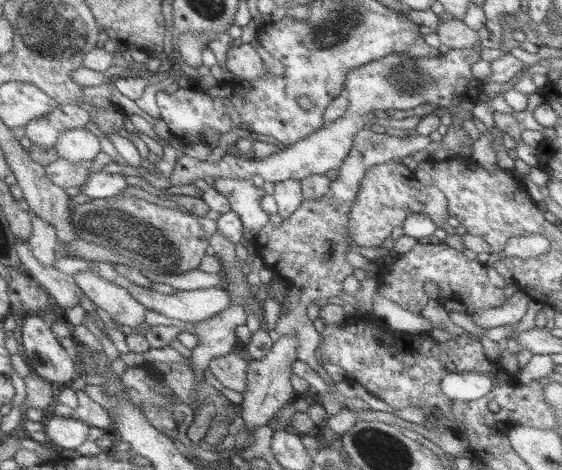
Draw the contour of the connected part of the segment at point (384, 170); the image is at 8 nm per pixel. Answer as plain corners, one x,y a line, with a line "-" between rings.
391,160
371,166
365,171
359,192
349,207
349,237
359,247
381,247
390,237
393,228
402,226
406,216
416,212
432,218
437,227
447,222
450,216
444,193
434,186
425,188
415,178
414,171
403,163

